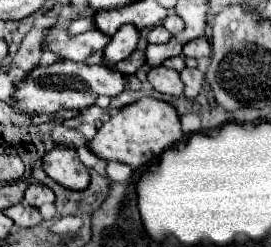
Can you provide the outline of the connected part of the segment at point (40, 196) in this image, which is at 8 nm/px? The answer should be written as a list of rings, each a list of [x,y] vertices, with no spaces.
[[[41,183],[29,185],[27,191],[25,191],[25,197],[23,197],[23,203],[33,205],[33,207],[41,207],[43,203],[53,203],[53,201],[55,201],[53,191],[47,185],[41,185]]]

